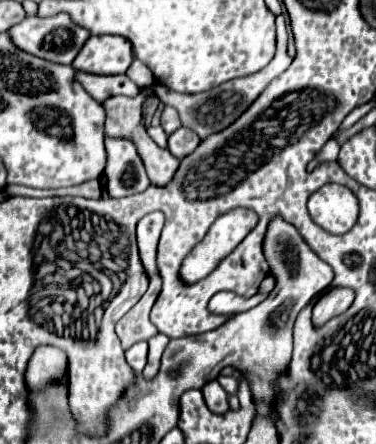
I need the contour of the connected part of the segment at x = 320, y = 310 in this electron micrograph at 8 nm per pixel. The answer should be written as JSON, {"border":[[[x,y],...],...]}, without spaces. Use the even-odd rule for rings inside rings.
{"border":[[[331,288],[329,292],[325,292],[313,306],[313,324],[323,326],[327,320],[347,310],[353,302],[353,296],[355,294],[349,288]]]}

